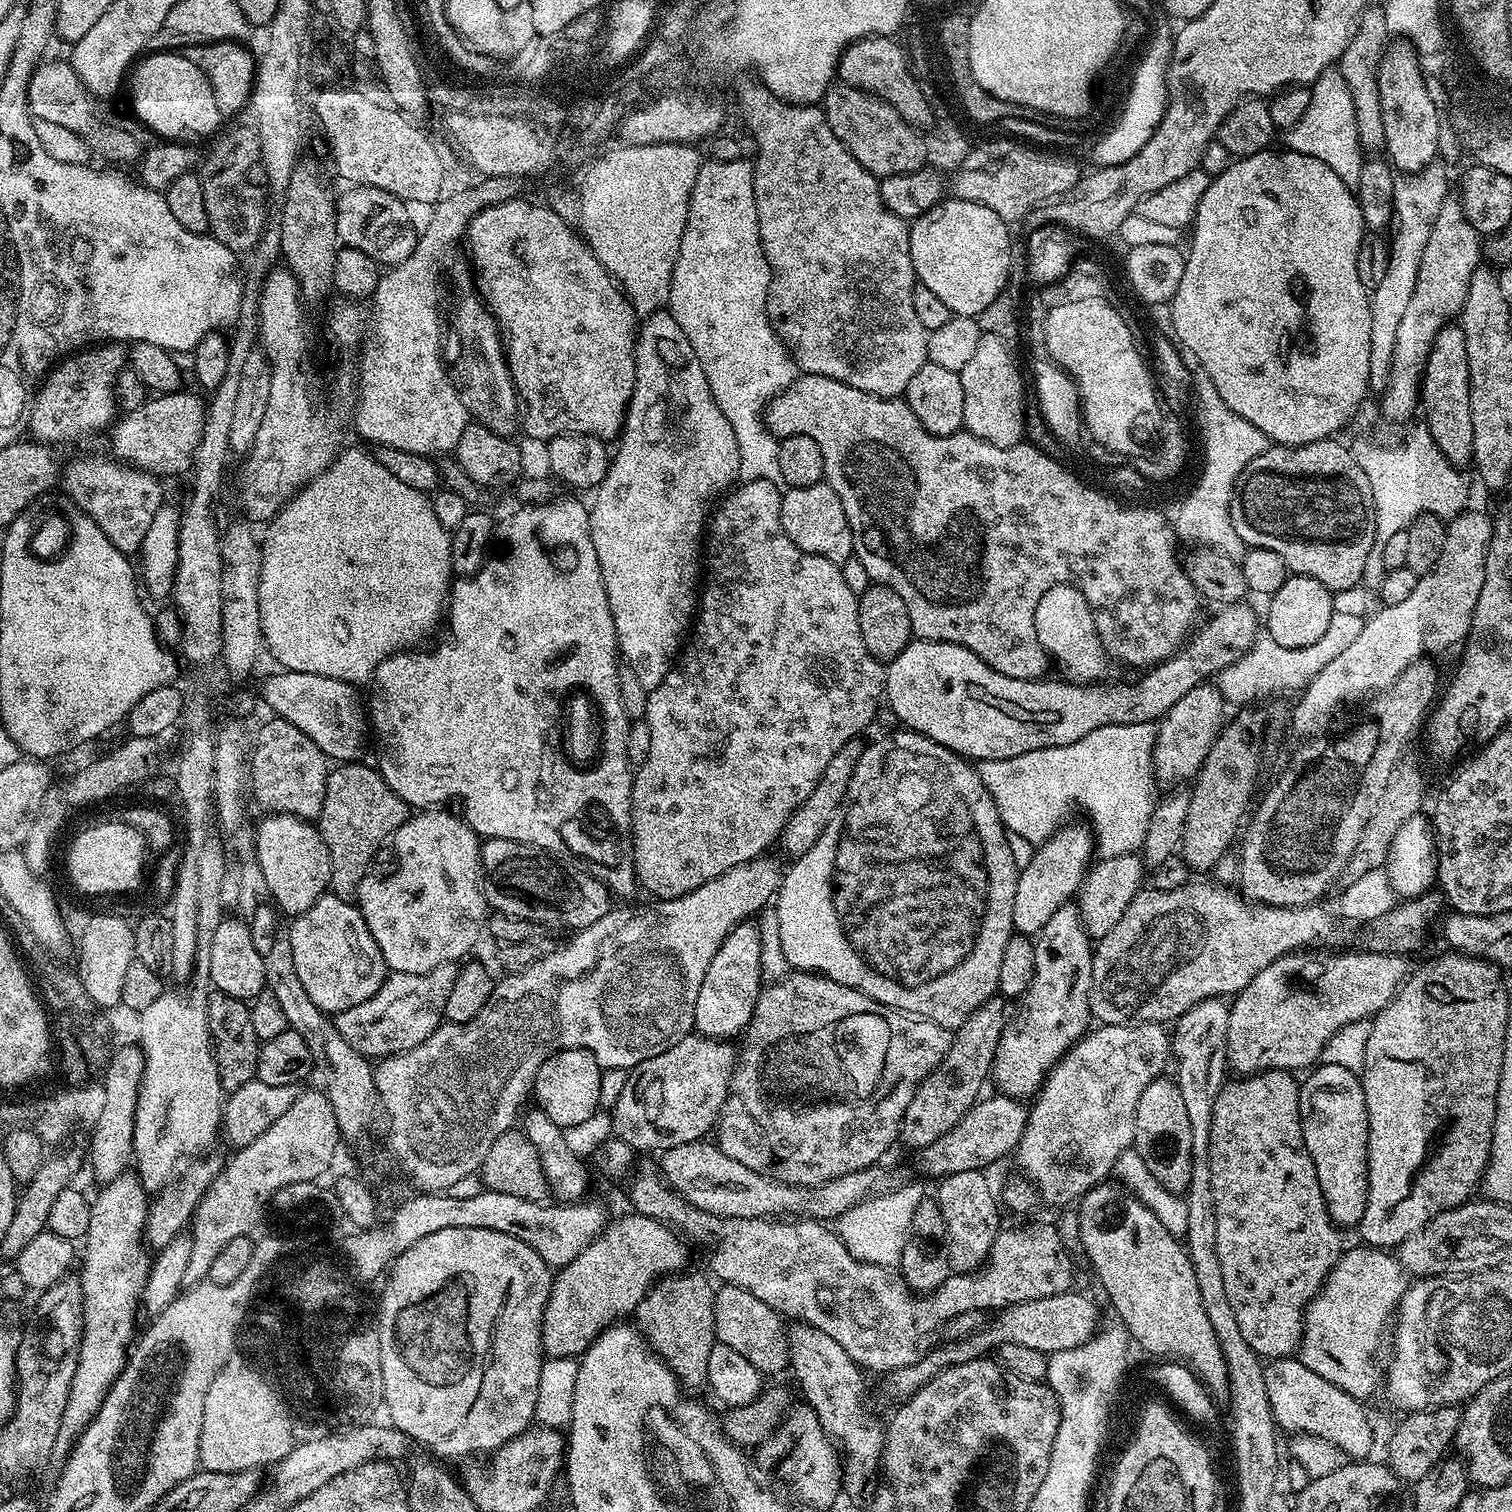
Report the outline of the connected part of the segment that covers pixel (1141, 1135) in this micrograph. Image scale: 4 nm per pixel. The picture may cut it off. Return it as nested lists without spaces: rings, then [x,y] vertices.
[[[1157,1078],[1142,1090],[1142,1098],[1138,1098],[1138,1110],[1134,1118],[1134,1138],[1132,1139],[1136,1153],[1146,1162],[1150,1174],[1166,1186],[1166,1190],[1177,1194],[1188,1191],[1192,1177],[1192,1143],[1190,1142],[1190,1118],[1186,1115],[1186,1105],[1182,1099],[1182,1090],[1178,1090],[1175,1079]]]

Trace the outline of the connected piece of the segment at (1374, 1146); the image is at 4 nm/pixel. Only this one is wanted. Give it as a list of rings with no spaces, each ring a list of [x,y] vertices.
[[[1444,950],[1441,956],[1436,956],[1433,960],[1425,962],[1421,968],[1413,967],[1410,975],[1400,989],[1396,991],[1396,996],[1390,1003],[1379,1012],[1378,1015],[1371,1017],[1370,1023],[1372,1029],[1370,1030],[1370,1038],[1366,1038],[1366,1054],[1364,1055],[1364,1071],[1359,1073],[1360,1084],[1364,1088],[1366,1094],[1366,1110],[1368,1111],[1368,1201],[1366,1202],[1366,1210],[1362,1214],[1358,1225],[1358,1233],[1365,1245],[1369,1248],[1383,1248],[1385,1250],[1395,1250],[1400,1247],[1400,1244],[1406,1239],[1410,1238],[1410,1234],[1414,1234],[1418,1230],[1422,1230],[1422,1226],[1429,1224],[1434,1217],[1442,1214],[1451,1208],[1457,1208],[1459,1204],[1466,1204],[1473,1199],[1472,1192],[1481,1187],[1484,1171],[1488,1168],[1488,1159],[1492,1153],[1492,1135],[1494,1134],[1494,1118],[1496,1117],[1496,1095],[1498,1094],[1498,1082],[1502,1074],[1502,1058],[1504,1057],[1504,1047],[1506,1046],[1506,1018],[1510,1015],[1510,1008],[1508,1008],[1508,992],[1504,989],[1504,980],[1501,969],[1495,964],[1491,964],[1488,960],[1481,960],[1478,956],[1465,956],[1462,952],[1455,950]]]

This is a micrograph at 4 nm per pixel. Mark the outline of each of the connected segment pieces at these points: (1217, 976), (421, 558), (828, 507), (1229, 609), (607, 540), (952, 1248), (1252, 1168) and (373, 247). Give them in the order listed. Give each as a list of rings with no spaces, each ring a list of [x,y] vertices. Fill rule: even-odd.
[[[1190,882],[1186,886],[1178,886],[1178,890],[1158,890],[1151,886],[1141,887],[1137,896],[1130,902],[1126,914],[1122,914],[1122,922],[1110,930],[1110,934],[1099,937],[1092,954],[1092,981],[1090,982],[1090,994],[1088,995],[1088,1011],[1093,1017],[1097,1016],[1100,1024],[1164,1024],[1179,1020],[1186,1010],[1190,1010],[1198,1002],[1213,998],[1231,998],[1241,992],[1245,986],[1253,980],[1266,966],[1273,964],[1279,956],[1304,950],[1307,944],[1320,944],[1328,940],[1336,932],[1336,924],[1332,916],[1324,906],[1309,906],[1307,908],[1275,908],[1269,904],[1249,903],[1239,891],[1225,886],[1220,882],[1212,884],[1196,884]]]
[[[348,448],[339,453],[332,465],[317,476],[312,483],[300,489],[267,525],[268,533],[262,536],[262,574],[258,586],[258,602],[260,603],[260,630],[263,643],[272,651],[281,669],[305,672],[306,674],[325,675],[326,678],[345,680],[355,686],[371,681],[374,670],[388,656],[395,652],[411,649],[432,627],[436,619],[441,619],[446,608],[450,585],[454,579],[450,546],[452,538],[449,529],[434,518],[431,499],[425,493],[414,490],[414,486],[406,486],[406,482],[398,482],[386,466],[377,462],[371,451],[363,452],[360,448]]]
[[[827,482],[801,488],[788,488],[780,498],[782,530],[804,552],[818,558],[842,565],[854,556],[852,551],[852,531],[846,522],[846,510],[842,510],[842,498],[834,494]]]
[[[1248,602],[1225,604],[1217,612],[1220,613],[1212,617],[1200,633],[1198,630],[1181,650],[1174,652],[1167,660],[1149,667],[1137,684],[1078,684],[1063,678],[1019,680],[998,674],[998,670],[986,666],[978,654],[957,644],[913,639],[906,650],[898,654],[898,658],[887,661],[884,678],[886,704],[892,707],[893,714],[904,723],[901,725],[905,729],[922,733],[969,762],[1018,758],[1018,754],[1030,754],[1030,750],[1070,746],[1070,742],[1086,738],[1090,730],[1098,730],[1098,726],[1107,724],[1156,724],[1164,719],[1178,698],[1190,694],[1190,690],[1199,684],[1219,676],[1223,668],[1238,662],[1238,658],[1245,656],[1254,646],[1259,633],[1256,631],[1259,628],[1261,631],[1262,620],[1256,617],[1255,610]]]
[[[661,310],[643,317],[638,328],[634,351],[636,381],[632,391],[632,401],[628,403],[628,412],[624,415],[624,426],[618,437],[618,443],[615,445],[617,448],[614,448],[614,459],[608,465],[606,478],[601,482],[599,488],[595,489],[596,501],[590,504],[588,521],[592,531],[594,554],[598,554],[598,566],[602,570],[602,582],[606,590],[606,598],[610,602],[610,614],[614,618],[619,655],[623,663],[628,664],[630,670],[634,670],[638,682],[642,682],[644,688],[651,690],[657,688],[670,669],[674,667],[674,661],[682,648],[682,641],[693,623],[694,613],[698,608],[698,581],[702,576],[701,540],[706,532],[706,521],[709,519],[713,505],[737,483],[740,476],[740,455],[738,454],[738,440],[734,438],[734,432],[730,430],[726,416],[722,414],[722,410],[718,410],[718,402],[714,402],[714,394],[710,394],[710,384],[706,382],[706,376],[702,374],[702,366],[671,312]]]
[[[967,1170],[950,1174],[939,1181],[934,1193],[936,1205],[942,1210],[948,1239],[948,1267],[953,1273],[975,1272],[987,1260],[997,1232],[1001,1231],[1000,1214],[996,1210],[998,1196],[992,1193],[983,1171]]]
[[[1273,1070],[1271,1072],[1262,1072],[1258,1076],[1245,1076],[1243,1078],[1232,1078],[1225,1083],[1224,1089],[1218,1094],[1218,1102],[1214,1102],[1214,1114],[1210,1122],[1210,1146],[1208,1147],[1208,1165],[1210,1166],[1210,1186],[1214,1194],[1214,1218],[1218,1222],[1218,1263],[1222,1265],[1222,1279],[1226,1285],[1226,1298],[1230,1301],[1230,1307],[1234,1310],[1234,1319],[1238,1322],[1238,1330],[1242,1330],[1242,1338],[1246,1338],[1246,1346],[1250,1346],[1250,1350],[1254,1350],[1256,1355],[1261,1358],[1267,1358],[1269,1361],[1291,1357],[1293,1353],[1299,1349],[1300,1339],[1304,1337],[1304,1312],[1308,1308],[1309,1302],[1320,1293],[1325,1280],[1332,1272],[1332,1268],[1336,1265],[1342,1255],[1342,1247],[1340,1248],[1341,1229],[1333,1224],[1326,1202],[1322,1198],[1322,1186],[1318,1186],[1318,1174],[1314,1174],[1314,1162],[1310,1158],[1310,1154],[1304,1145],[1302,1138],[1302,1122],[1300,1121],[1300,1086],[1301,1081],[1295,1080],[1297,1077],[1290,1072],[1282,1072]]]
[[[352,186],[336,200],[336,238],[343,247],[362,250],[381,266],[393,266],[410,257],[418,228],[412,225],[409,205],[394,194],[376,188]]]

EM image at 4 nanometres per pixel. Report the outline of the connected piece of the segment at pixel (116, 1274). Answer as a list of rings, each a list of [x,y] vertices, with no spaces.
[[[135,1174],[114,1178],[99,1190],[96,1200],[94,1196],[91,1201],[90,1230],[82,1238],[84,1265],[78,1269],[78,1275],[84,1295],[84,1329],[78,1350],[78,1370],[74,1370],[70,1398],[66,1398],[66,1410],[62,1410],[58,1436],[54,1438],[51,1463],[56,1466],[68,1459],[75,1440],[96,1417],[128,1362],[138,1332],[136,1311],[141,1311],[148,1281],[150,1252],[146,1247],[144,1227],[148,1222],[149,1193]]]

